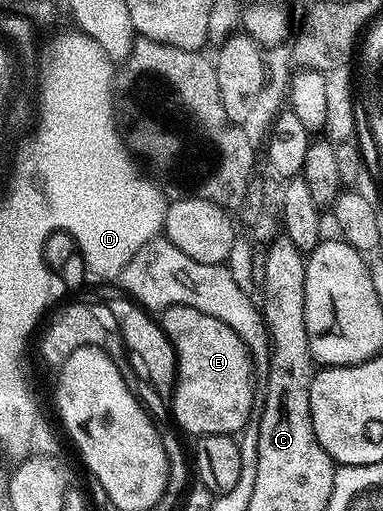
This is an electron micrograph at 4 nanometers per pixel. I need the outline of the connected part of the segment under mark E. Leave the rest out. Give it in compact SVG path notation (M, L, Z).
M185 305L168 306L159 314L158 322L176 352L176 386L170 406L177 423L191 435L239 434L254 416L252 354L244 341L222 319Z

